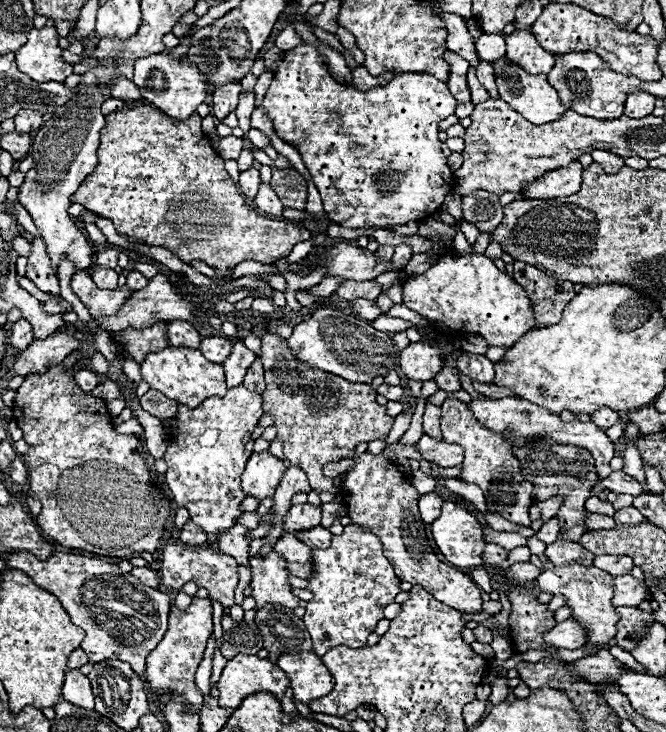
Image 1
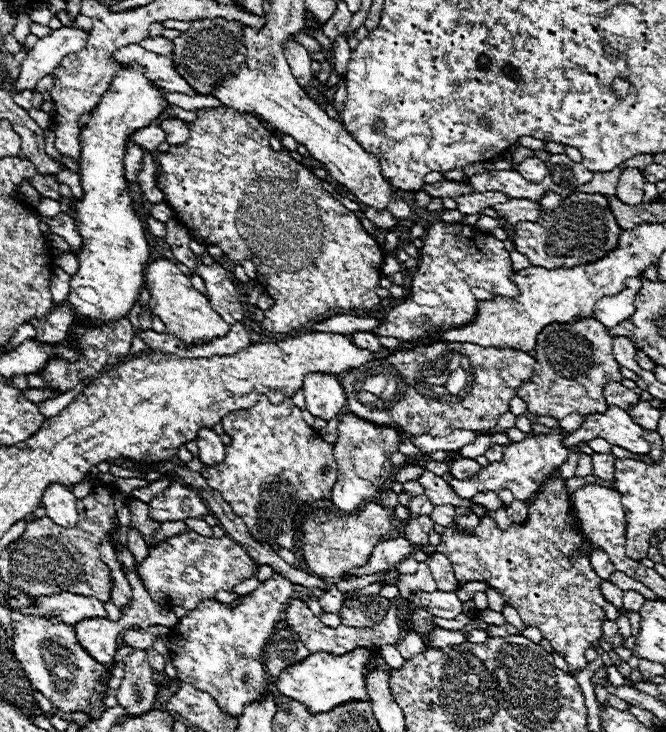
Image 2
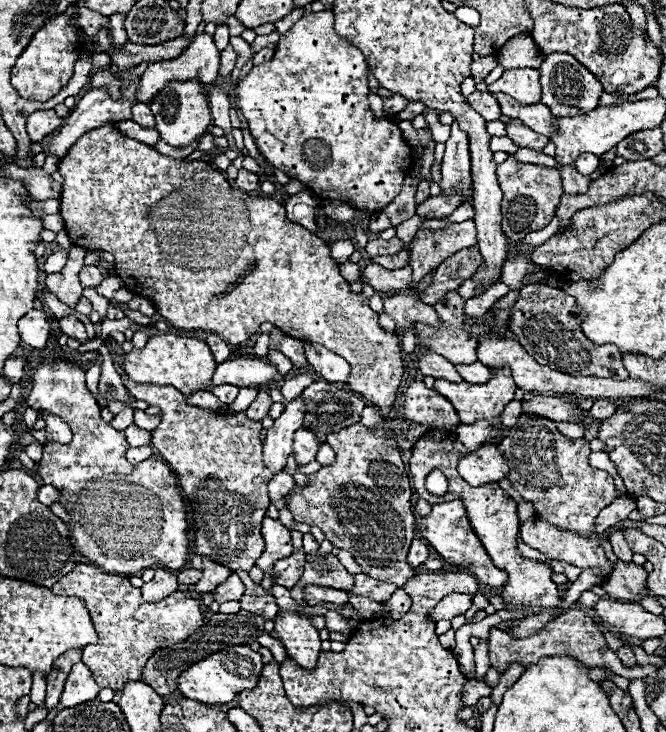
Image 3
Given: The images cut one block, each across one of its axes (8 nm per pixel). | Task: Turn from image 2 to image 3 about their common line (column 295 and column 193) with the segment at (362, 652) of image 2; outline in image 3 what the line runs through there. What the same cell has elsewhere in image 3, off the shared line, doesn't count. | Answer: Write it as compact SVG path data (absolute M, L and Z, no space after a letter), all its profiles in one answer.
M230 646L230 650L216 652L192 664L188 670L184 670L178 678L178 690L190 700L198 700L198 702L212 704L212 706L222 706L222 704L232 702L236 694L240 694L242 690L254 688L260 680L262 668L264 664L258 652L250 650L248 646Z

